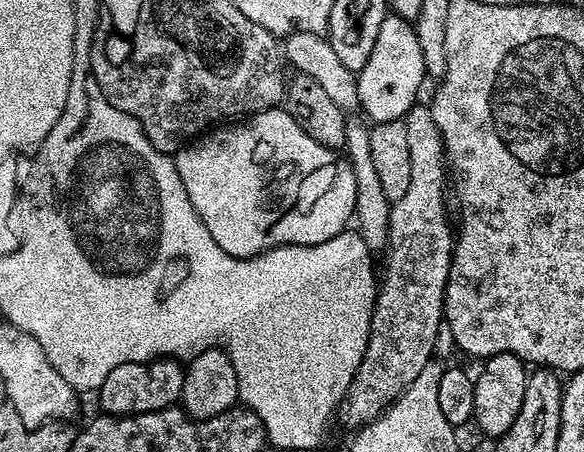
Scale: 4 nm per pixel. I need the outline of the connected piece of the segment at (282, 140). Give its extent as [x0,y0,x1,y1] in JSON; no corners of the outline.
[174,107,356,257]

